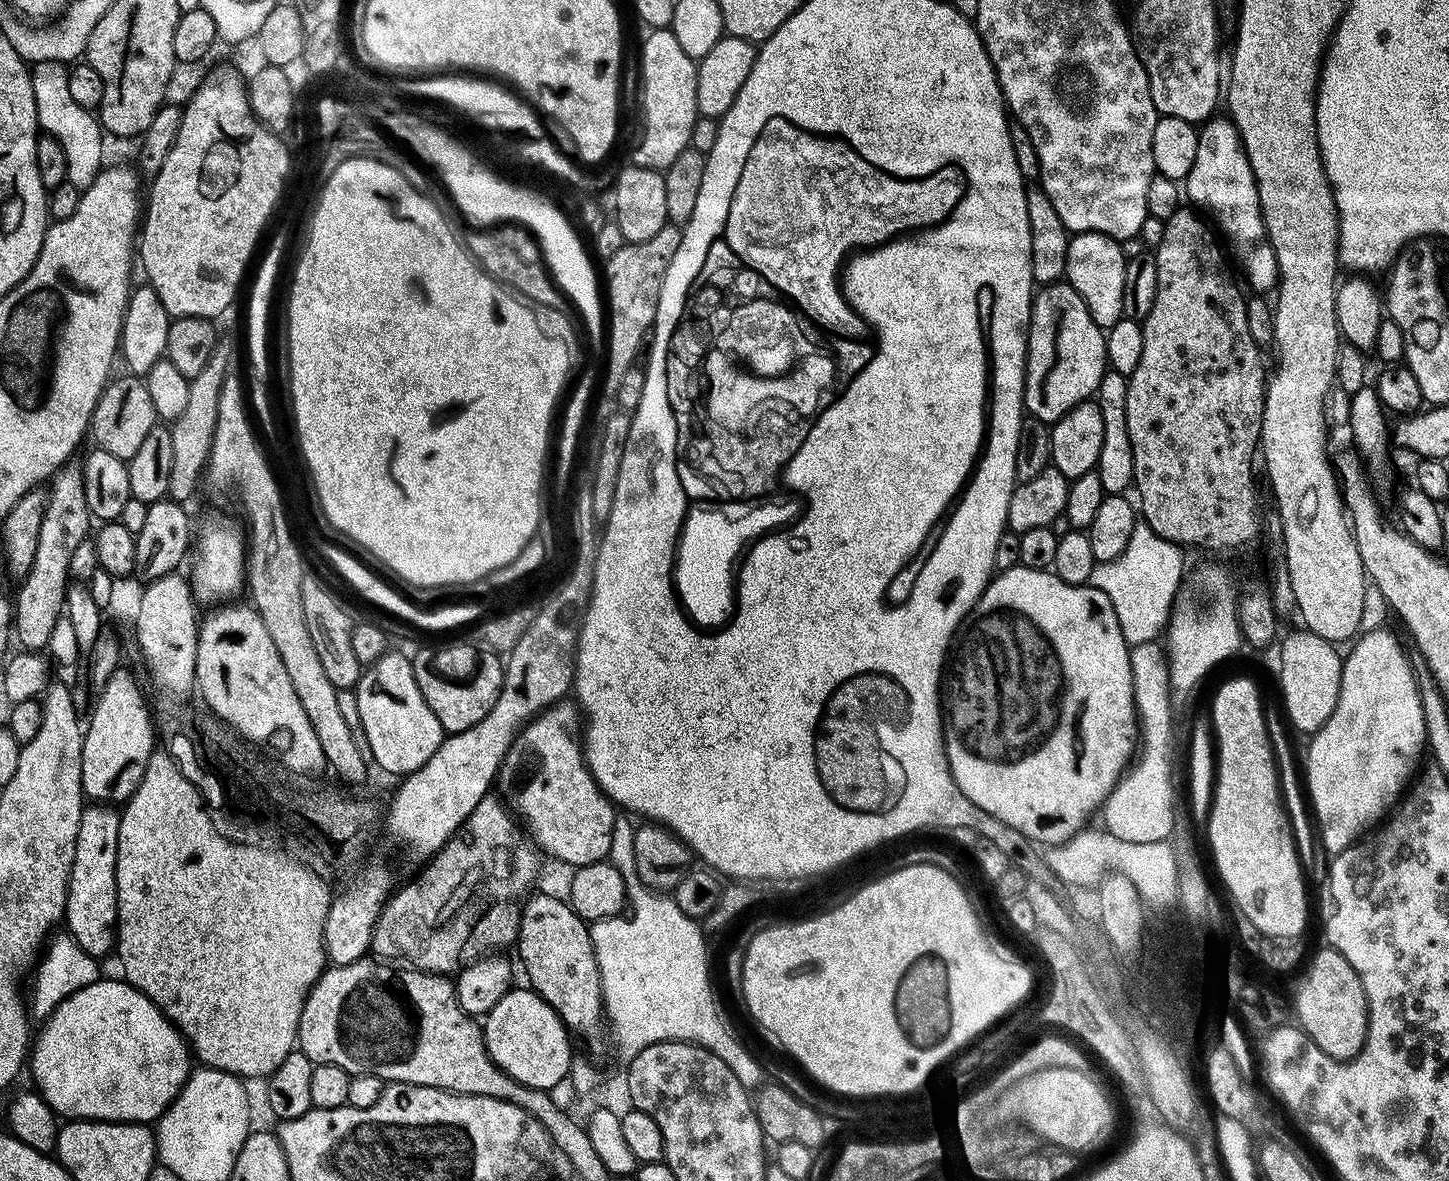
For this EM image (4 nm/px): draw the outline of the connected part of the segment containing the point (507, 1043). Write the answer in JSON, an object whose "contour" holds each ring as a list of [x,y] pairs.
{"contour":[[[516,986],[509,990],[498,1002],[498,1006],[494,1006],[494,1010],[490,1010],[488,1015],[483,1017],[482,1027],[484,1045],[490,1058],[510,1078],[514,1078],[531,1088],[543,1088],[545,1090],[552,1090],[555,1084],[562,1082],[564,1084],[569,1079],[571,1062],[574,1057],[572,1044],[568,1041],[570,1033],[564,1027],[564,1023],[560,1021],[560,1015],[539,994],[533,992],[531,987],[519,988]]]}

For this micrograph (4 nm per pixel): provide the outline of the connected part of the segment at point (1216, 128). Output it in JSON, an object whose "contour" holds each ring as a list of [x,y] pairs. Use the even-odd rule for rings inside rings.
{"contour":[[[1213,118],[1199,129],[1194,164],[1187,179],[1183,181],[1182,188],[1187,199],[1189,196],[1193,200],[1191,203],[1201,213],[1209,212],[1216,219],[1215,227],[1220,227],[1224,231],[1223,239],[1226,244],[1228,239],[1228,244],[1232,247],[1249,286],[1256,291],[1253,293],[1264,294],[1260,292],[1268,292],[1271,288],[1273,291],[1277,287],[1280,271],[1264,225],[1254,170],[1244,153],[1240,132],[1231,119],[1223,119]]]}

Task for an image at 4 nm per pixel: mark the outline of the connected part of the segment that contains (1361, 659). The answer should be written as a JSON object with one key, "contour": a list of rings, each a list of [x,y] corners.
{"contour":[[[1384,628],[1366,632],[1351,645],[1353,648],[1349,650],[1348,656],[1346,652],[1343,657],[1344,669],[1338,702],[1328,721],[1311,737],[1312,745],[1306,751],[1306,792],[1310,797],[1311,811],[1312,808],[1316,811],[1320,836],[1324,839],[1324,848],[1328,854],[1341,852],[1357,843],[1375,820],[1383,821],[1393,811],[1417,771],[1416,763],[1420,755],[1426,752],[1420,701],[1422,688],[1416,685],[1412,664],[1394,633]]]}

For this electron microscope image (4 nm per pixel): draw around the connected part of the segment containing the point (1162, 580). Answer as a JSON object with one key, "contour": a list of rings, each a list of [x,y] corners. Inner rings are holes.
{"contour":[[[1140,522],[1122,554],[1110,563],[1097,564],[1091,572],[1089,585],[1102,590],[1110,598],[1123,637],[1130,646],[1156,640],[1167,627],[1184,570],[1181,552],[1179,545],[1170,543],[1150,530],[1148,524]]]}

